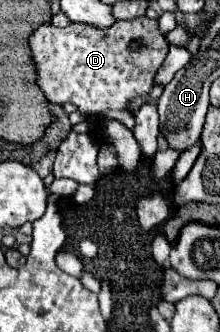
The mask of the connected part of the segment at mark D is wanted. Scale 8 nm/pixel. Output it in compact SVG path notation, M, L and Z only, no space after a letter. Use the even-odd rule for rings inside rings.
M138 17L138 19L128 19L128 21L116 21L108 29L96 29L94 25L84 25L84 23L70 23L68 27L52 27L52 25L40 25L28 39L30 51L32 51L32 63L36 67L36 83L44 97L48 101L70 101L72 105L78 107L78 111L90 121L92 133L102 137L102 113L108 109L130 109L130 101L140 97L140 95L150 95L154 87L154 77L164 63L168 55L168 41L160 33L158 21L150 17ZM148 37L148 47L144 47L138 53L128 51L128 43L132 39L142 39Z

